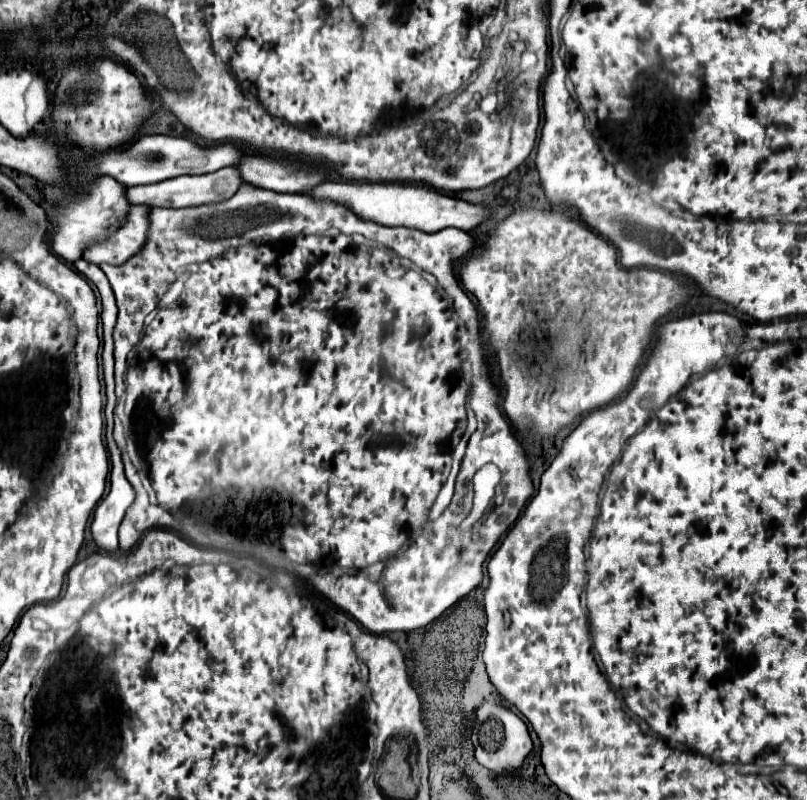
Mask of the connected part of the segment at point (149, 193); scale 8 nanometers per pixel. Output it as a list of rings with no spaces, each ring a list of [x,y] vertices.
[[[224,167],[214,173],[206,175],[184,175],[166,179],[162,183],[142,185],[142,187],[130,187],[128,189],[128,201],[132,205],[150,205],[150,207],[194,207],[194,205],[208,205],[208,203],[220,203],[230,199],[246,181],[242,181],[240,171],[236,167]]]

